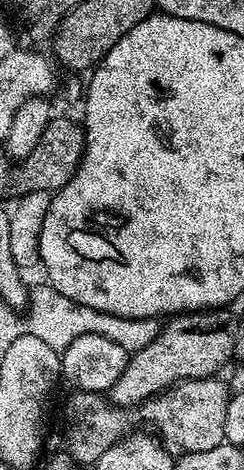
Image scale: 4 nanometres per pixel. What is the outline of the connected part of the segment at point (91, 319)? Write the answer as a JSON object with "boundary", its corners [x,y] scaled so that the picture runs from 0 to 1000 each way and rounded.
{"boundary":[[[168,602],[152,615],[127,617],[107,664],[115,664],[111,706],[156,713],[172,730],[193,730],[234,747],[287,738],[287,730],[303,730],[303,721],[328,719],[332,713],[418,713],[422,719],[484,730],[484,738],[516,738],[516,747],[537,755],[582,747],[582,738],[611,734],[656,711],[664,698],[660,685],[635,674],[516,679],[385,662],[377,653],[324,649],[270,636],[270,628],[254,628],[193,602]]]}

